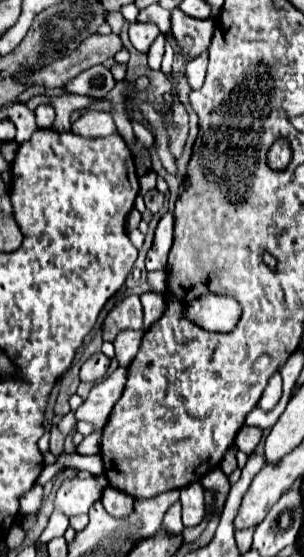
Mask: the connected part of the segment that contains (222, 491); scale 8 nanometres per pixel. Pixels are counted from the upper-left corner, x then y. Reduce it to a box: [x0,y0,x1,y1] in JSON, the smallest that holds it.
[202,468,230,510]

